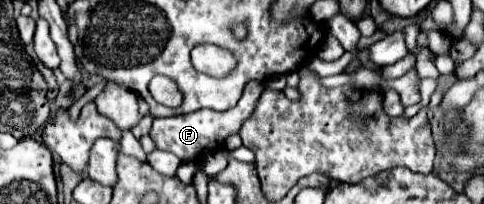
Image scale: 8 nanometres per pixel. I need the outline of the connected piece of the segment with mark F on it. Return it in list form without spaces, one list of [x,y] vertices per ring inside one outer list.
[[[248,82],[244,92],[242,92],[240,102],[234,108],[226,110],[226,112],[196,110],[192,114],[176,114],[176,116],[168,116],[168,118],[154,118],[150,136],[152,136],[152,140],[156,142],[156,146],[160,150],[174,152],[182,162],[202,160],[210,152],[216,152],[216,150],[224,148],[224,140],[230,134],[238,134],[244,120],[248,120],[248,116],[252,116],[252,112],[256,110],[256,102],[258,102],[262,90],[264,90],[262,82]]]

